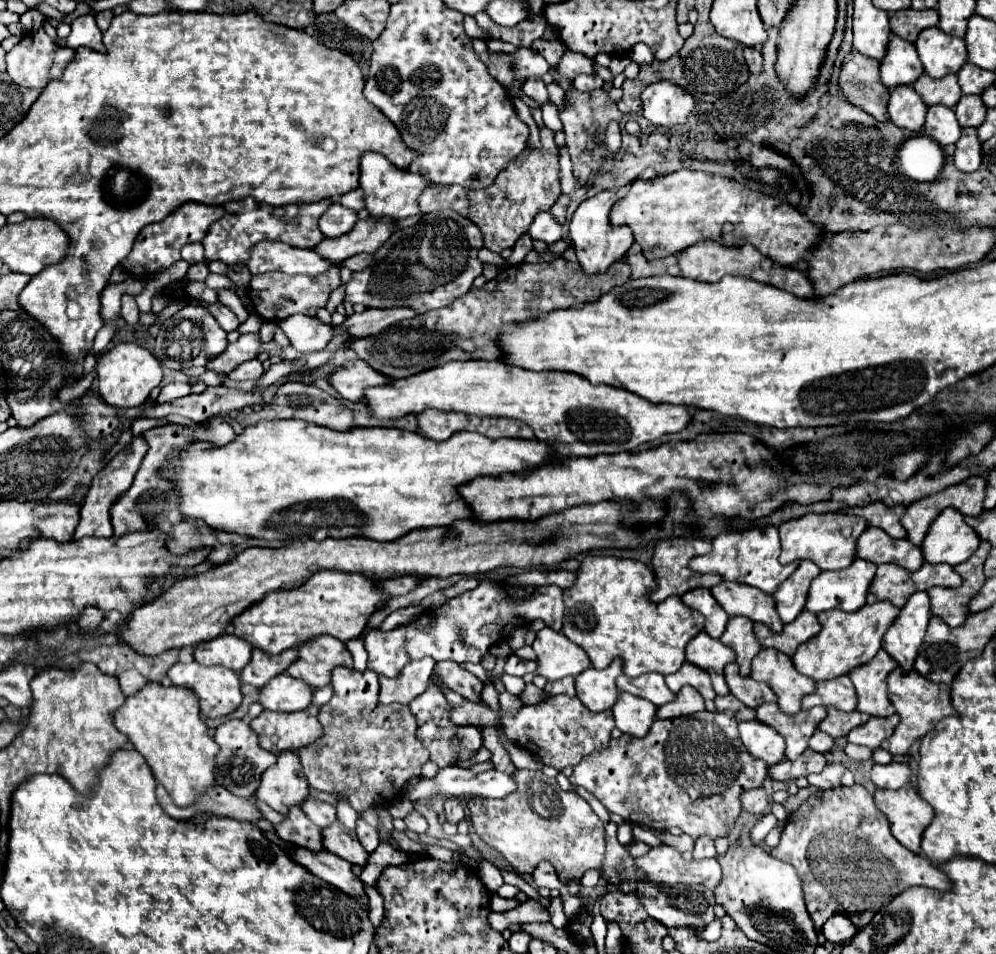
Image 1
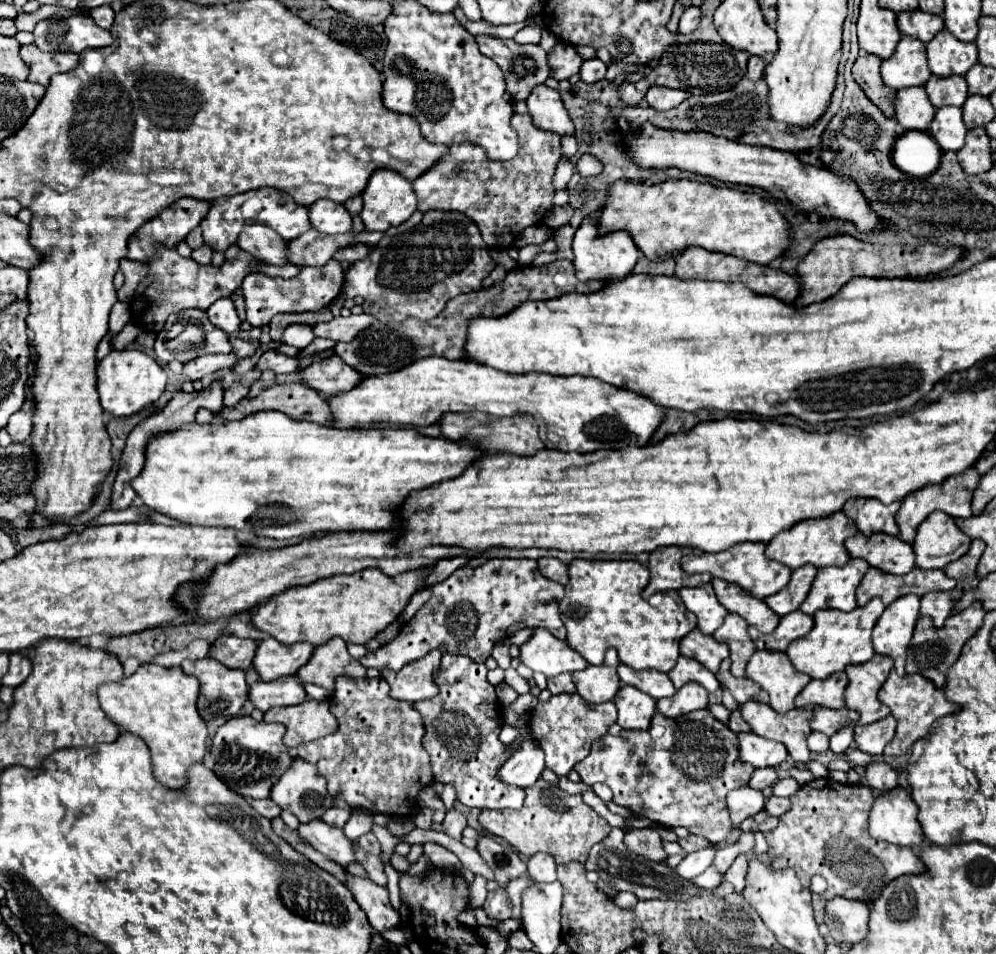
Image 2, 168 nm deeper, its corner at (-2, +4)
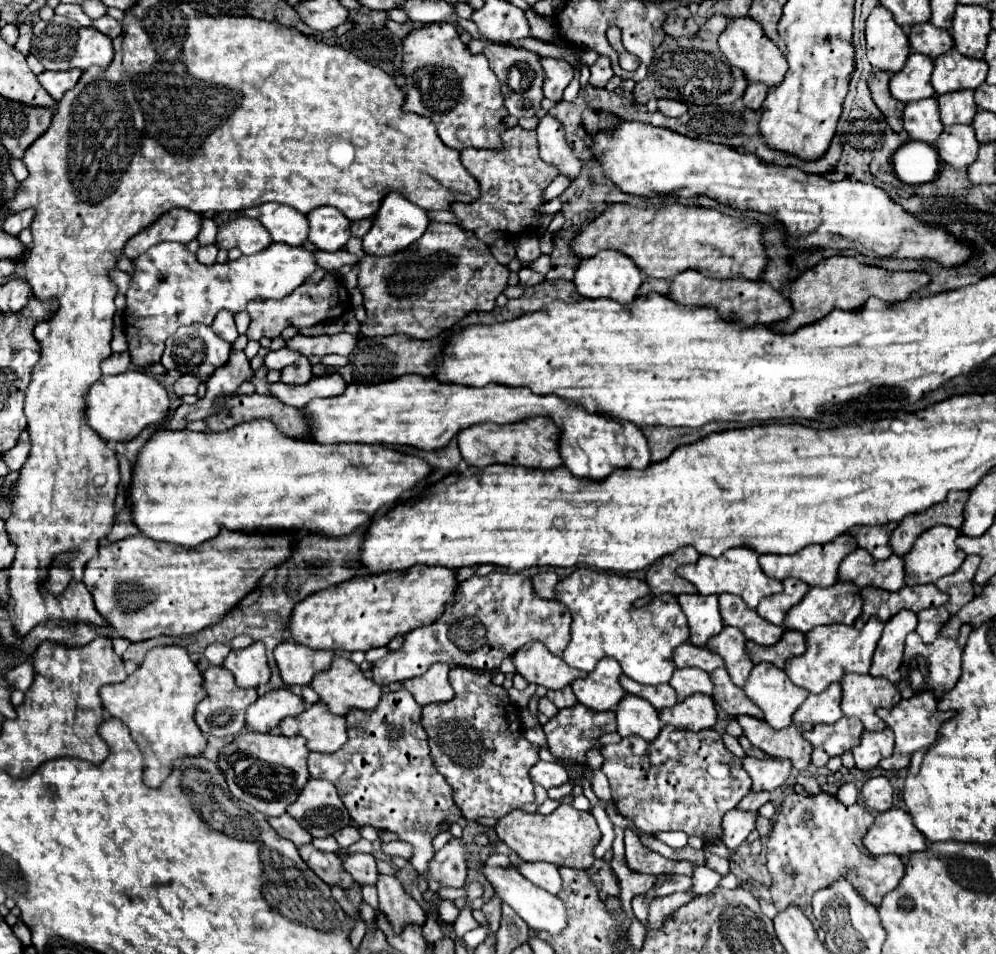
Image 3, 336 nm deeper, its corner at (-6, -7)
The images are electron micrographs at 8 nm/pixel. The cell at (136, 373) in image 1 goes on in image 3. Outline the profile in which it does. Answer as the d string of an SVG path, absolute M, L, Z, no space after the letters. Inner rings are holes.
M129 370L115 376L101 376L87 394L87 424L109 442L127 442L145 426L161 422L169 412L169 394L153 376Z

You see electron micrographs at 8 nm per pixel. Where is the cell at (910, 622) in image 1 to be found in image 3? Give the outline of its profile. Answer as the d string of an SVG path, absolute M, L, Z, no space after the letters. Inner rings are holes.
M897 612L883 630L871 664L871 676L887 676L891 682L899 682L899 666L903 660L903 644L909 632L917 626L915 612Z

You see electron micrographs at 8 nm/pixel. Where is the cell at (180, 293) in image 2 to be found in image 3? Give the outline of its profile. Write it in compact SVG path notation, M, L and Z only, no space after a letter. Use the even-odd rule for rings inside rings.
M155 244L155 248L149 248L143 256L135 260L135 272L131 276L131 284L127 290L127 308L125 308L125 334L129 340L129 354L131 360L139 366L147 366L151 362L159 362L165 340L177 332L183 324L203 322L211 324L215 314L219 310L229 310L233 314L245 310L245 304L255 298L283 298L289 292L293 292L297 286L301 286L315 270L317 262L313 260L313 252L307 248L291 248L287 244L271 244L267 250L255 254L255 256L241 256L239 260L227 262L227 264L213 264L203 266L197 262L195 254L191 254L183 244Z

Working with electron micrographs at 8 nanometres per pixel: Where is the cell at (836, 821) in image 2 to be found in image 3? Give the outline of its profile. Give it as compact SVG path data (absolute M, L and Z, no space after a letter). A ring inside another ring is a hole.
M791 792L783 804L781 812L773 818L773 830L765 842L767 846L767 868L771 874L771 894L777 910L787 908L795 902L803 908L815 928L821 924L811 914L811 896L819 888L827 888L839 880L839 876L851 880L853 888L873 906L879 906L883 896L899 886L905 876L903 862L899 856L871 856L863 848L861 838L867 834L875 816L863 804L845 806L835 796L821 792L817 796L801 796ZM809 812L811 820L803 820L803 814ZM785 866L793 868L793 874L785 872Z

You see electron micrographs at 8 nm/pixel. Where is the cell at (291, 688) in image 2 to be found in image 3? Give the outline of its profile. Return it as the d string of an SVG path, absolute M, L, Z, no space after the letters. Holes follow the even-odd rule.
M289 688L271 690L265 696L259 696L251 708L247 708L247 724L257 732L269 732L285 716L299 716L303 710L303 698L293 694Z

